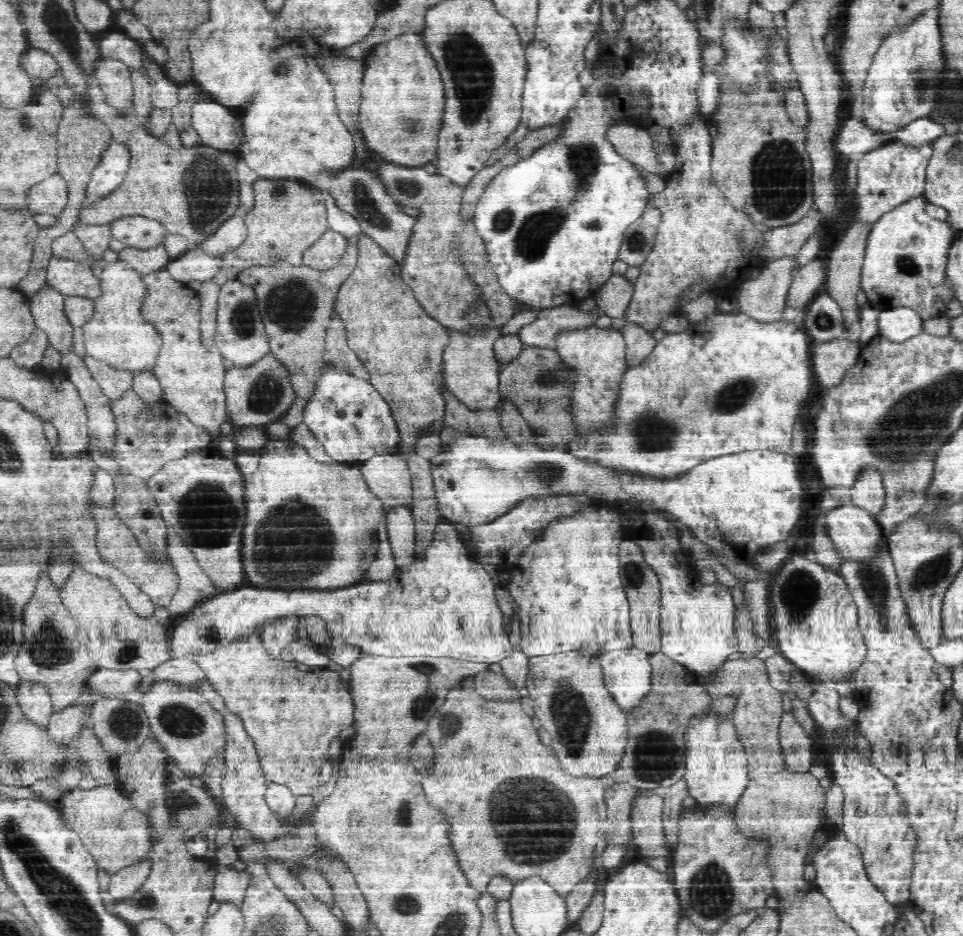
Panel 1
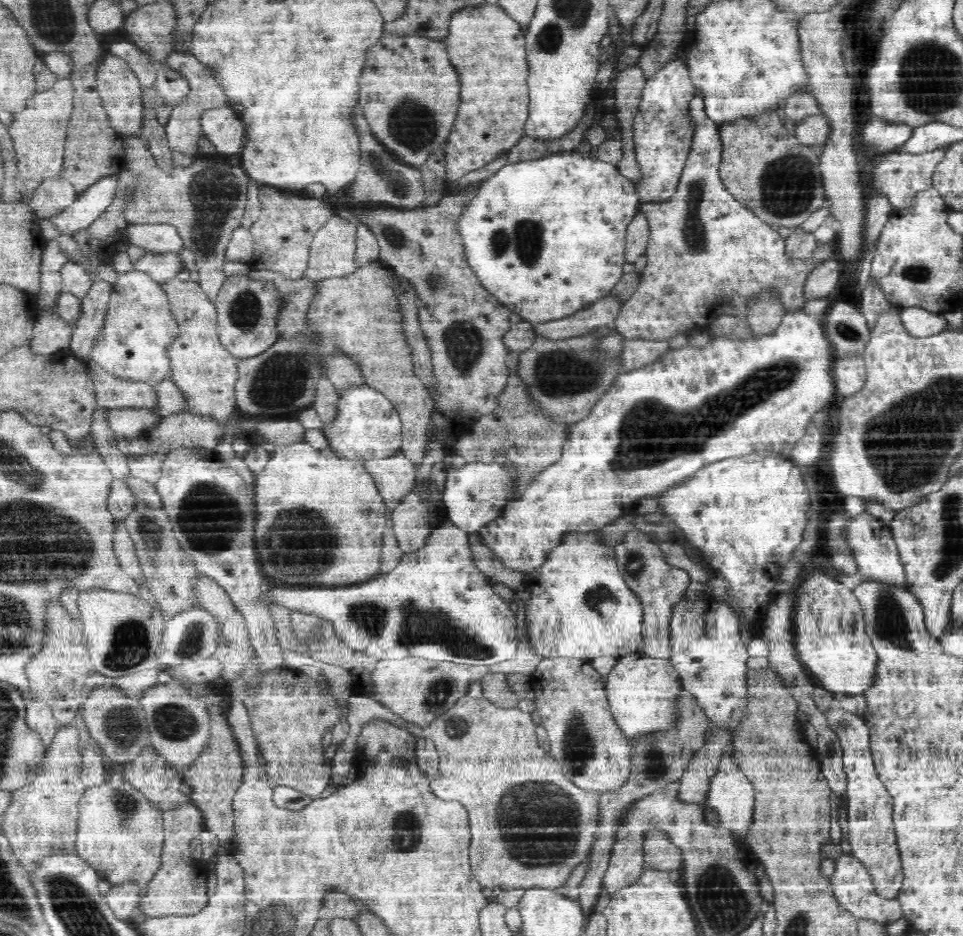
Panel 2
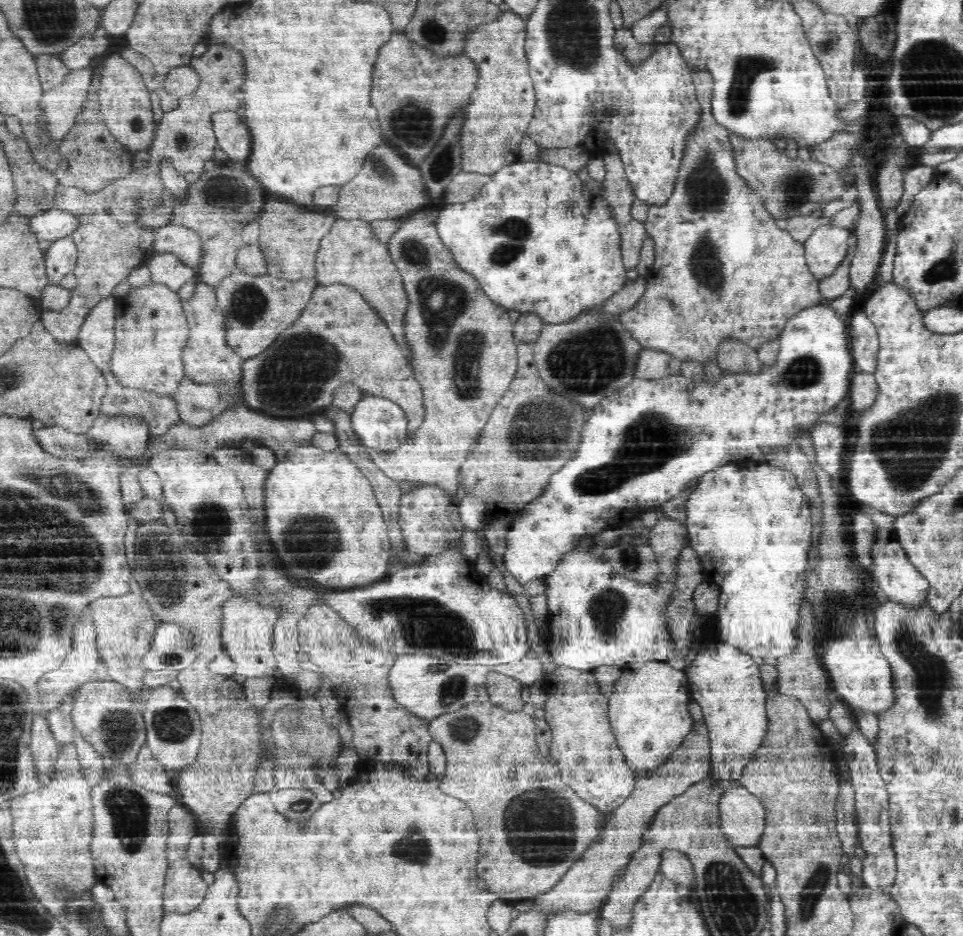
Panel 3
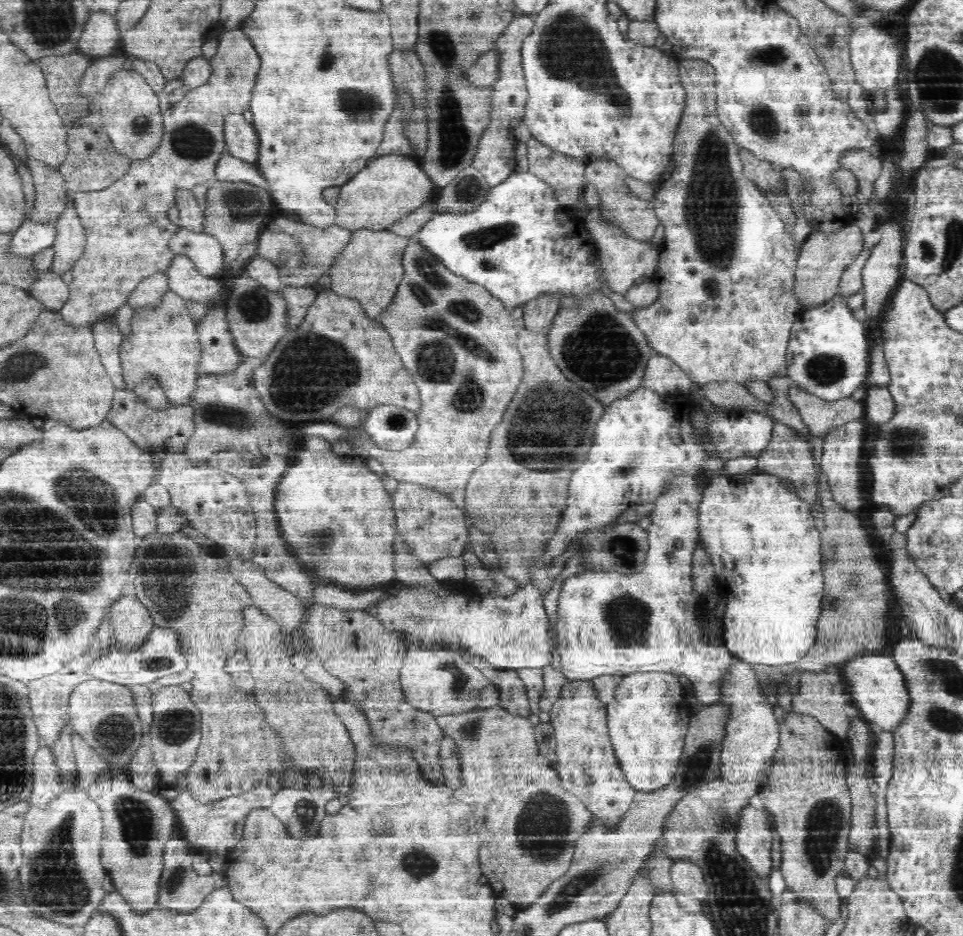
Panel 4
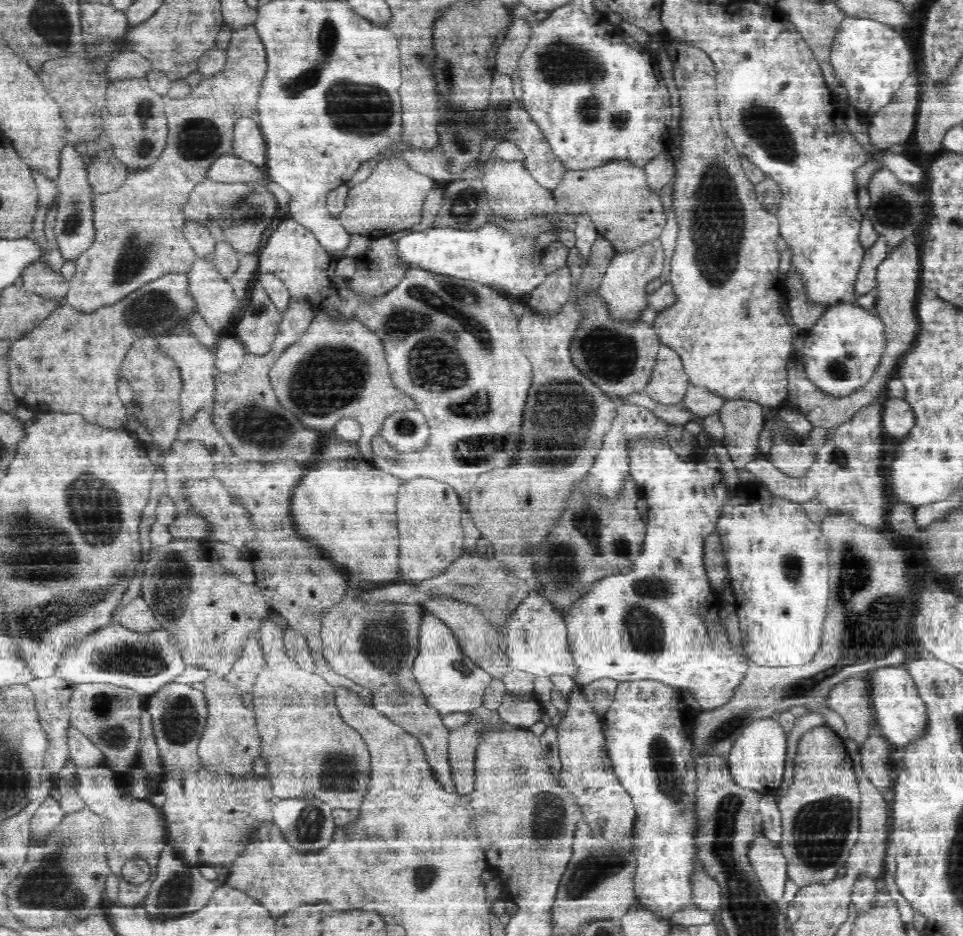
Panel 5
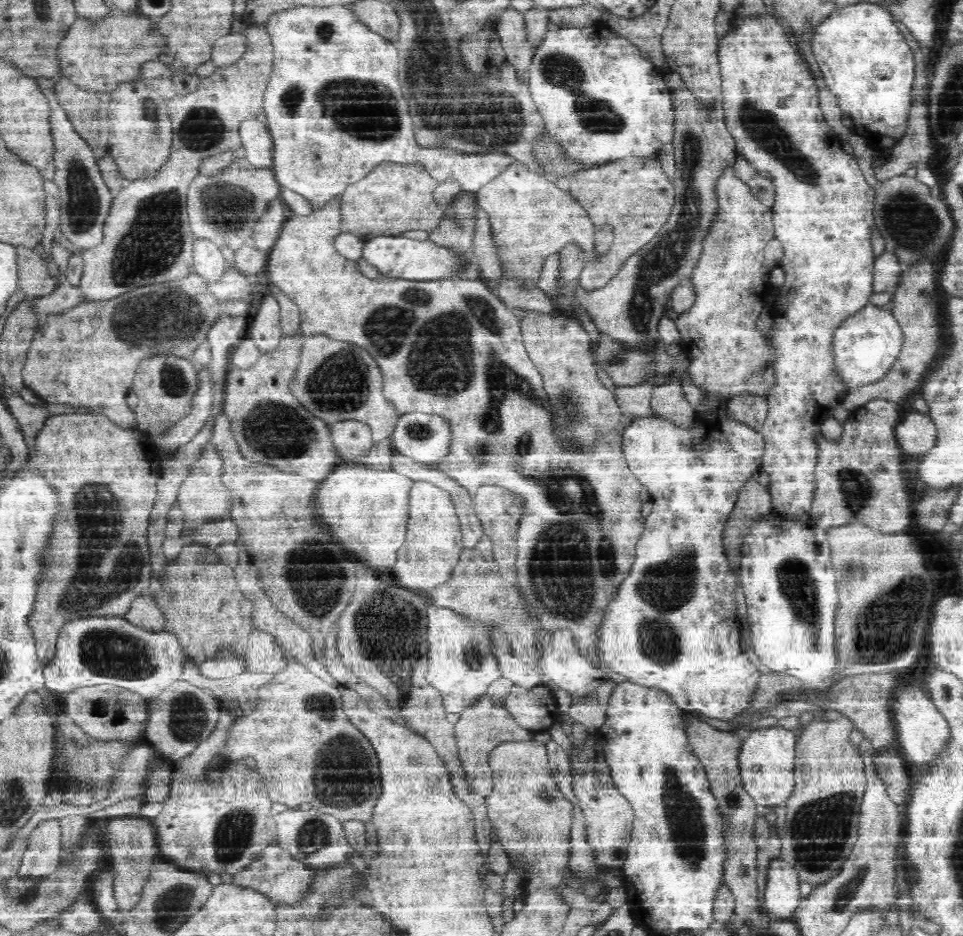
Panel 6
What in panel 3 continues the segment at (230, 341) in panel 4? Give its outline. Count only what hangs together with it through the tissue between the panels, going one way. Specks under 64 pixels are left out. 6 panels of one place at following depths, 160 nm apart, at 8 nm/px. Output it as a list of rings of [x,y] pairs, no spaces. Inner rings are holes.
[[[205,283],[197,284],[198,290],[191,301],[183,301],[190,323],[189,345],[183,354],[184,368],[187,378],[195,382],[228,382],[232,385],[240,383],[243,375],[243,359],[227,341],[227,326],[223,311],[218,306],[216,288]]]

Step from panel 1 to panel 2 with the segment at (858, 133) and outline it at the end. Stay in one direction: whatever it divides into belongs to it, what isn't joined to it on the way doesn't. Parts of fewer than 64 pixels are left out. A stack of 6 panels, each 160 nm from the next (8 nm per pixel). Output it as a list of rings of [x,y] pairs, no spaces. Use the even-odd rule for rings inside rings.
[[[873,116],[863,128],[864,143],[876,146],[878,153],[892,153],[892,150],[904,146],[913,138],[916,126],[905,122],[888,122],[883,118]]]

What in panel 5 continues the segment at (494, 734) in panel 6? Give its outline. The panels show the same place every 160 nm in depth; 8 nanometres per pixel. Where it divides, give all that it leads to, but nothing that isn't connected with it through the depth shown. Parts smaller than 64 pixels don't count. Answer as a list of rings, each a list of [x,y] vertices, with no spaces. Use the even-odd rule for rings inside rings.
[[[476,706],[466,712],[469,718],[450,731],[449,756],[452,776],[456,781],[456,790],[468,795],[476,788],[476,760],[478,749],[492,731],[514,729],[498,714],[498,710],[488,710],[485,706]]]

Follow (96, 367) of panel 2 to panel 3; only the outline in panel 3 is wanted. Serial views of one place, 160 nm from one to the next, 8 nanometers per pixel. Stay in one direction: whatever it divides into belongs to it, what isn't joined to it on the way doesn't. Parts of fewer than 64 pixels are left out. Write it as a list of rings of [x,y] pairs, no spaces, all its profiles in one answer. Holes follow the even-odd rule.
[[[104,372],[107,379],[108,390],[101,404],[101,414],[110,418],[134,420],[144,423],[151,437],[163,439],[167,437],[176,426],[182,426],[183,418],[179,413],[178,401],[174,397],[163,397],[146,389],[129,389],[122,386],[112,372]]]

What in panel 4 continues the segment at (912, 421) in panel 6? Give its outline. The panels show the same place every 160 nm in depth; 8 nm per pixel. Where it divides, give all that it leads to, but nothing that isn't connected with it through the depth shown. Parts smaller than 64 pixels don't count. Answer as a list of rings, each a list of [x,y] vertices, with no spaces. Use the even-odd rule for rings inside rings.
[[[871,387],[870,390],[863,390],[863,393],[867,393],[864,416],[869,424],[878,424],[882,427],[896,418],[898,405],[889,388]]]

